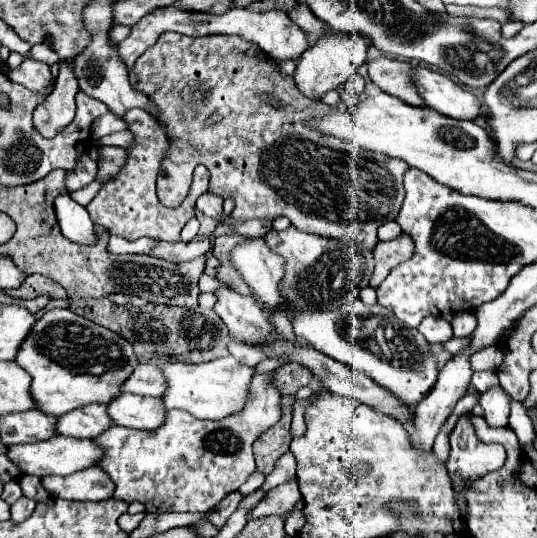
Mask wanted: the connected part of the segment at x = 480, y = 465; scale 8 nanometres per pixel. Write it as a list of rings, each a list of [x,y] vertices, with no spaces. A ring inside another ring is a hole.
[[[463,412],[457,420],[457,426],[455,430],[451,432],[451,456],[447,460],[447,468],[449,468],[449,476],[453,480],[453,488],[455,488],[455,494],[457,494],[457,506],[465,518],[465,482],[469,480],[475,480],[487,472],[493,472],[493,470],[499,470],[505,462],[505,450],[503,446],[499,444],[485,444],[485,442],[479,442],[477,434],[475,434],[475,428],[471,426],[471,414],[469,412]]]

